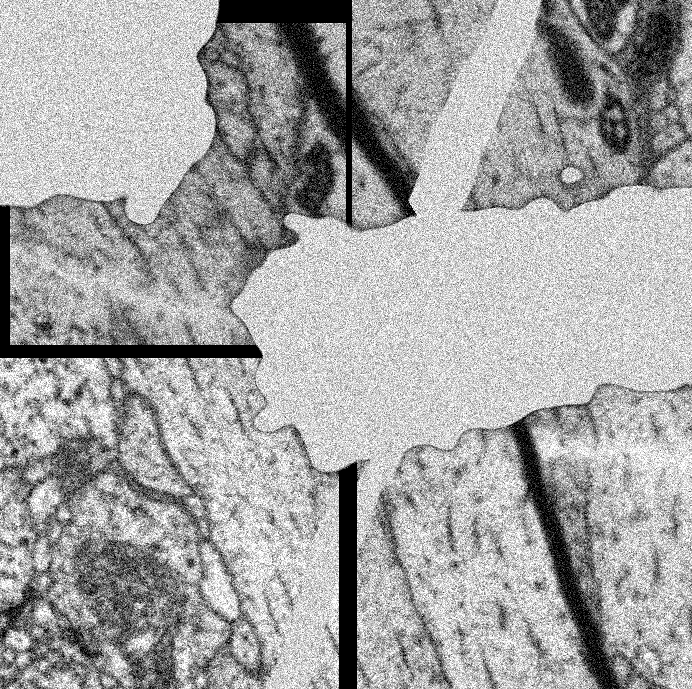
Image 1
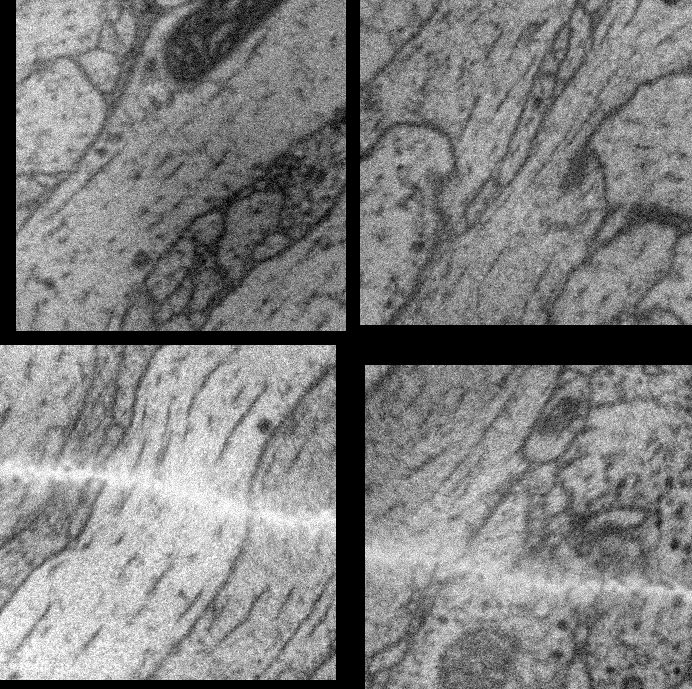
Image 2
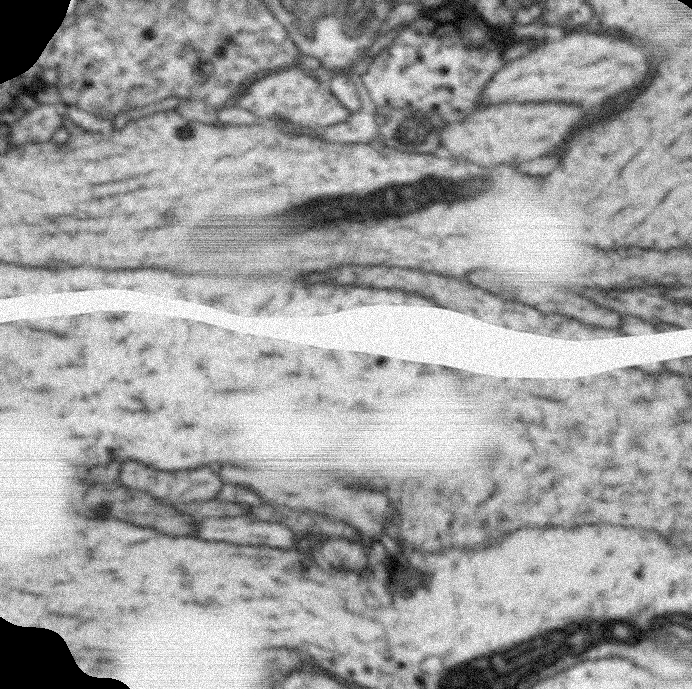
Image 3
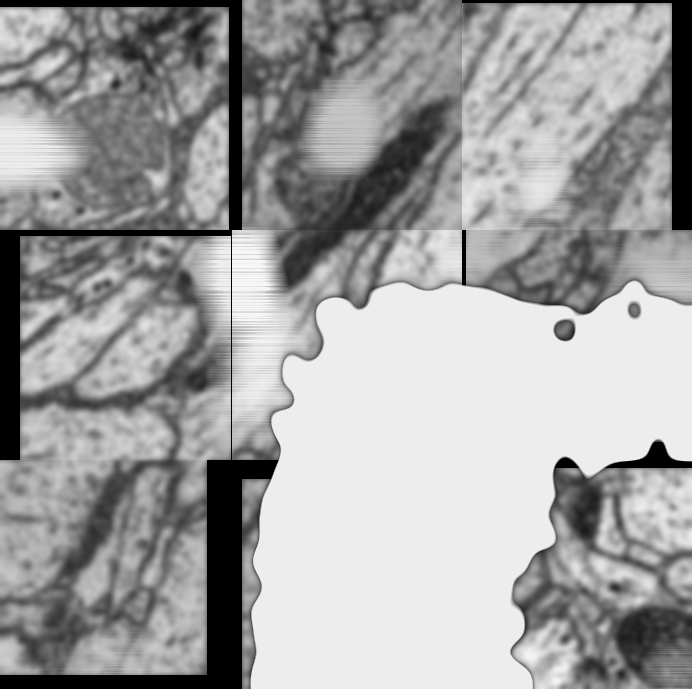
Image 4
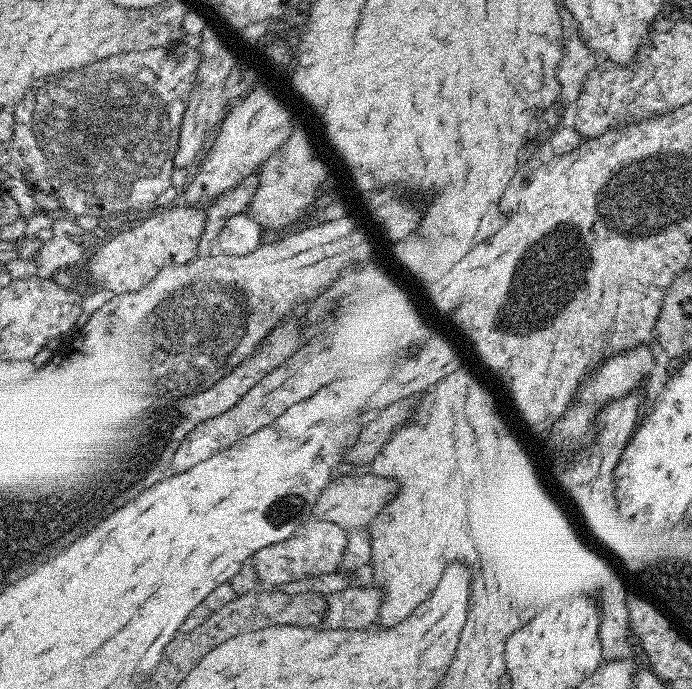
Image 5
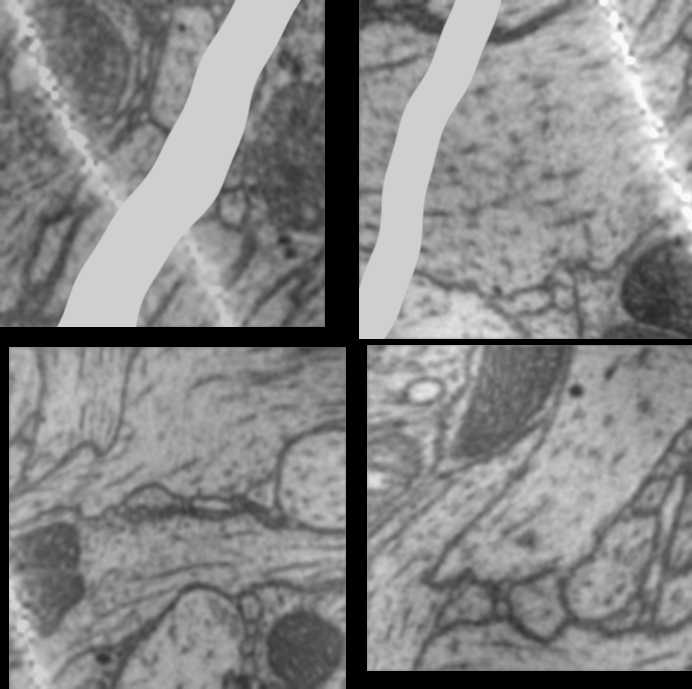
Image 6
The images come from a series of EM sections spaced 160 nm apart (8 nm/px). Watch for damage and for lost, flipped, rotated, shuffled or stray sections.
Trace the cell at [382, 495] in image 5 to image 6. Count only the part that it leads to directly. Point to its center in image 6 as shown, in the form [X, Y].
[538, 612]

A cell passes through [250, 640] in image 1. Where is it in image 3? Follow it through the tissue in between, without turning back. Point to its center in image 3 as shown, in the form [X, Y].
[40, 125]

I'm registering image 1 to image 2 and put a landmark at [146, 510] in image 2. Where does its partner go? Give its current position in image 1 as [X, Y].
[536, 592]

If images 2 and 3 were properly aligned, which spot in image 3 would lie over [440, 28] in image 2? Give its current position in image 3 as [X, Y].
[646, 500]

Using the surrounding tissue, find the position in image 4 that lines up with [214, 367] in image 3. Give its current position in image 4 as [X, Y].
[432, 251]

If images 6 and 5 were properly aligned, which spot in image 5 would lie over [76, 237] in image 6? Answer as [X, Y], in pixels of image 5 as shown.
[249, 106]

